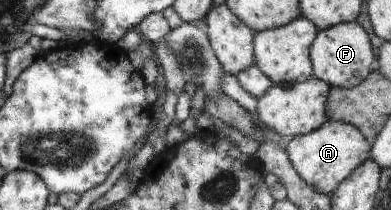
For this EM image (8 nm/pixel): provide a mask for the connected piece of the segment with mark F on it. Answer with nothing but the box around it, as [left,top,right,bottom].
[310,21,375,89]

